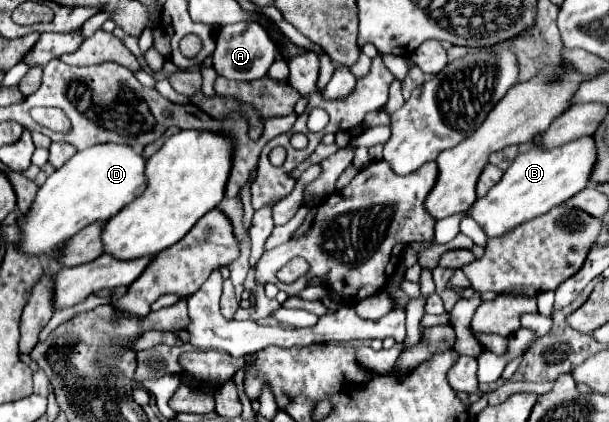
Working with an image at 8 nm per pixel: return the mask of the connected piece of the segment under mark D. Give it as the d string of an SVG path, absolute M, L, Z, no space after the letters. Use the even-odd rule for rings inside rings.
M99 143L85 151L77 151L63 167L59 167L51 177L47 177L43 187L39 187L31 211L23 217L23 221L19 221L23 235L19 249L25 253L45 255L47 251L53 249L53 245L59 245L65 239L77 235L77 231L81 231L89 223L107 221L113 215L117 215L127 203L131 203L145 191L145 163L147 161L141 153L137 153L129 145L119 145L119 143Z

